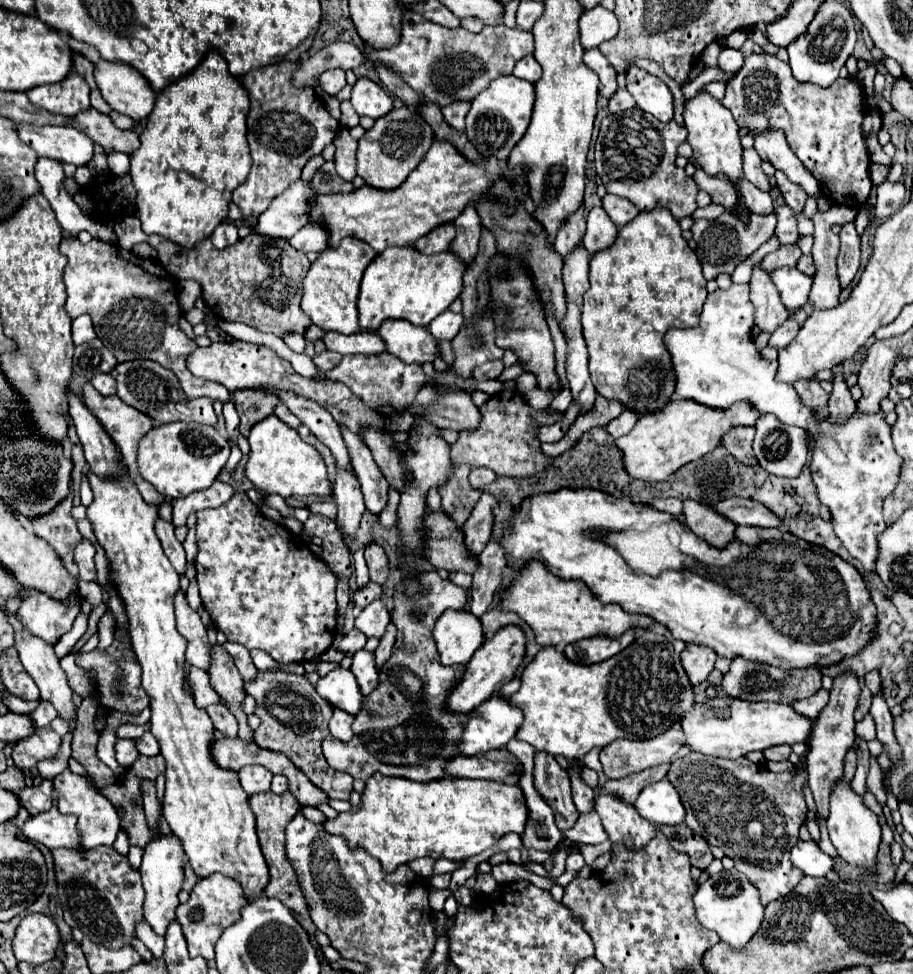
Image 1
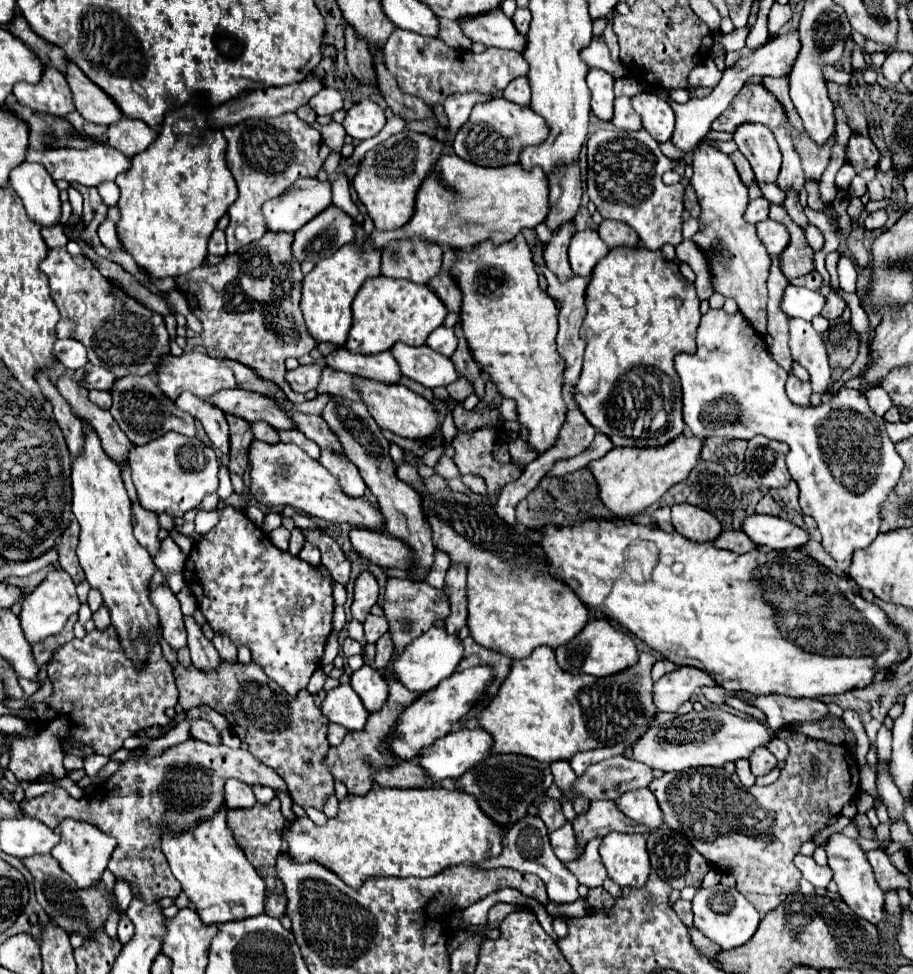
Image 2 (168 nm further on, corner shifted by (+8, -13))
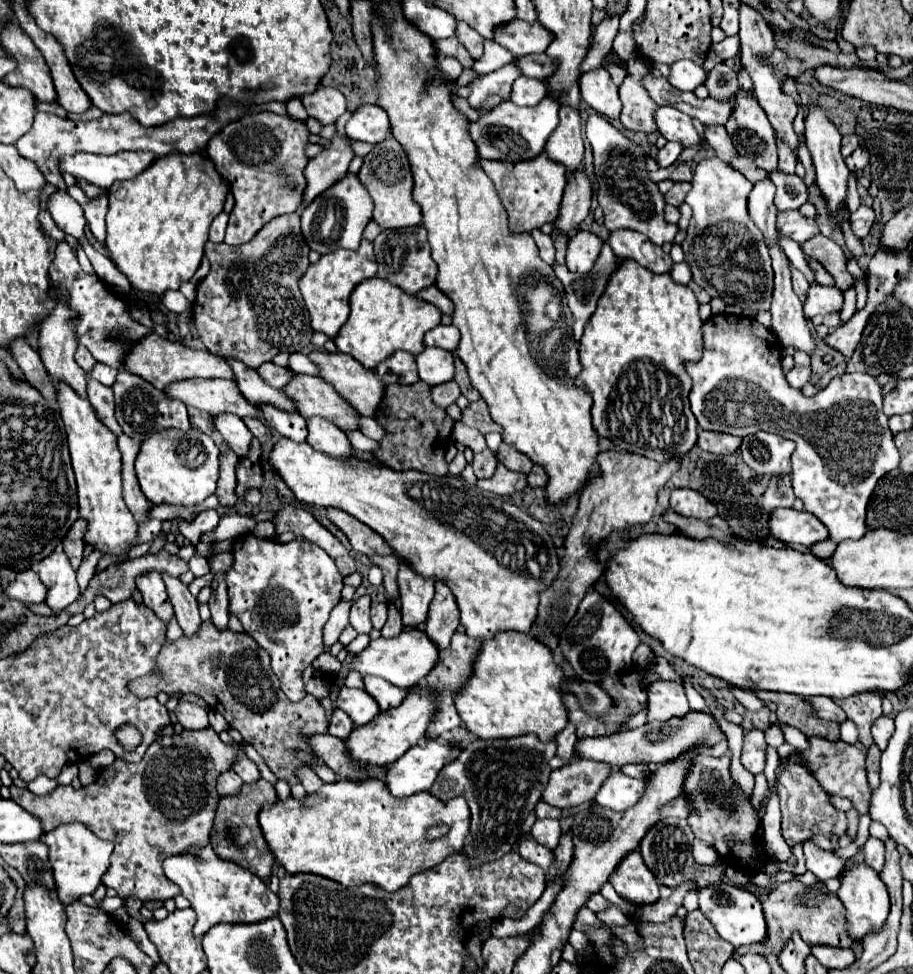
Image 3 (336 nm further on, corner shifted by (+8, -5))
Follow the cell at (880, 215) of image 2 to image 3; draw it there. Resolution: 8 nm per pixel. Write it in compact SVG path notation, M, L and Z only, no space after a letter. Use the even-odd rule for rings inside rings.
M860 205L858 211L854 211L854 213L850 215L850 223L852 223L854 235L860 237L860 239L864 239L864 237L870 233L872 225L874 225L874 211L872 211L872 207Z

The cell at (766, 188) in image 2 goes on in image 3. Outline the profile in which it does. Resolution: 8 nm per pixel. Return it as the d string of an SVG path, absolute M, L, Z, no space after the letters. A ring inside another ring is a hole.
M774 171L770 179L776 185L776 197L774 203L778 211L788 211L788 209L800 209L808 201L808 189L804 185L804 179L798 175L788 175L784 171Z

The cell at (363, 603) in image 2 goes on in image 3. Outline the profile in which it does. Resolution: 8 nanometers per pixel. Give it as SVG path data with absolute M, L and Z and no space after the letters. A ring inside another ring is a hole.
M364 595L364 597L354 601L352 611L350 611L350 625L358 633L370 633L372 631L372 623L370 623L370 597L368 595Z

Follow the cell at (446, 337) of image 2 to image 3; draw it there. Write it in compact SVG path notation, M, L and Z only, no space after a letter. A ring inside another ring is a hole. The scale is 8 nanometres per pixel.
M438 325L424 337L424 345L440 347L446 351L456 351L458 341L460 341L460 331L454 325Z

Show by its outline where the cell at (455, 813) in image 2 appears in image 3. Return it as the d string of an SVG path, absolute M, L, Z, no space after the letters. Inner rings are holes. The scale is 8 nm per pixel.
M342 779L330 785L322 785L316 793L306 793L304 801L298 801L294 797L288 797L286 801L278 799L272 805L264 805L258 813L258 823L268 843L268 849L272 851L276 863L286 869L286 873L312 873L328 877L344 887L374 883L386 891L402 889L412 875L428 871L440 865L448 855L458 853L468 835L468 819L470 809L464 797L454 797L448 803L442 803L440 799L424 791L404 799L396 799L378 779ZM440 823L450 827L448 835L436 841L426 841L426 827Z

